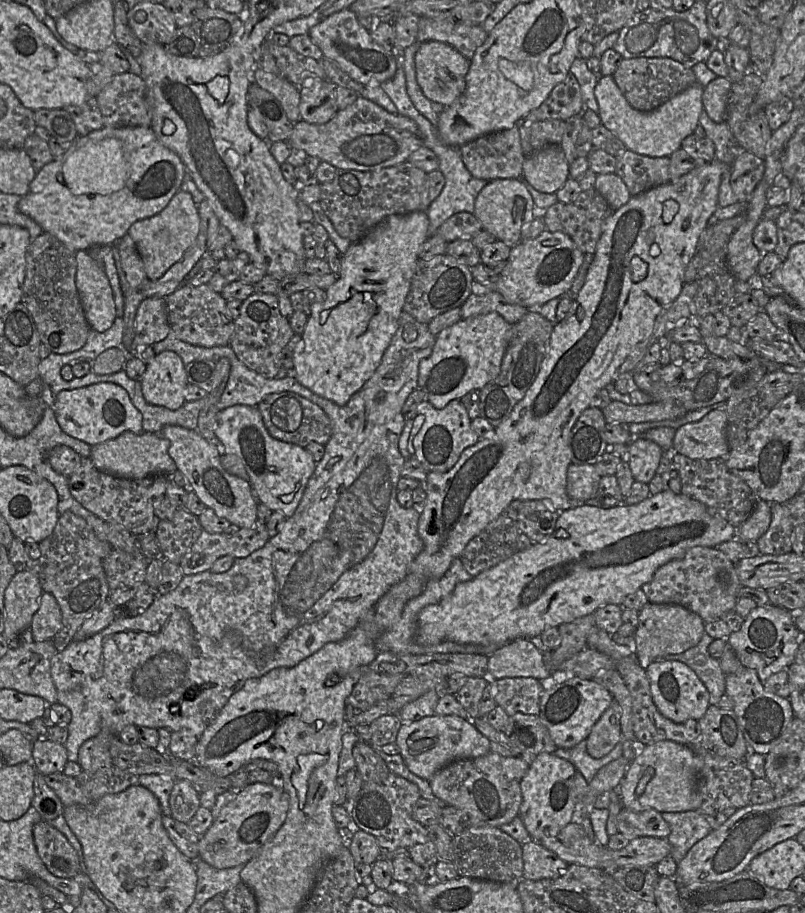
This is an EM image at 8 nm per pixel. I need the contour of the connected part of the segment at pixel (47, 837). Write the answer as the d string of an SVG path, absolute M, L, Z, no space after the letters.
M38 822L33 828L33 838L39 857L51 874L70 879L81 872L77 852L67 838L49 822Z

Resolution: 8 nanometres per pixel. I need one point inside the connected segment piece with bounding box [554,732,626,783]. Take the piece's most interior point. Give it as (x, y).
(588, 766)

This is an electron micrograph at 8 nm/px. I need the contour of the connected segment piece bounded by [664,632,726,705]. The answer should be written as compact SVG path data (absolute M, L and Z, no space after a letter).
M704 632L701 641L683 653L668 655L664 660L680 661L695 671L709 692L709 702L717 705L726 694L726 675L723 673L719 659L713 658L708 651L714 639Z

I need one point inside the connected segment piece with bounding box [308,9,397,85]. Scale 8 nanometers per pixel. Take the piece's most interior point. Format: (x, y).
(341, 38)

